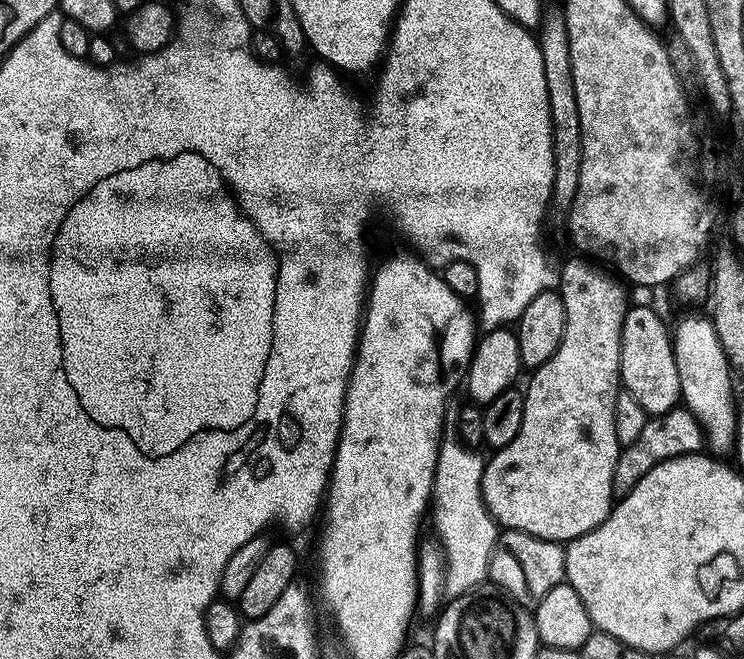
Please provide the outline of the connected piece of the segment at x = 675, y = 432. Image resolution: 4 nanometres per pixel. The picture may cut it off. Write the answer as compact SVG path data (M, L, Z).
M681 406L673 412L667 412L665 416L651 417L646 430L642 430L638 442L627 445L620 453L618 470L614 470L615 495L620 498L629 496L638 486L638 482L642 482L646 474L650 474L650 470L671 460L677 460L679 456L695 456L703 453L705 448L704 427L687 408Z

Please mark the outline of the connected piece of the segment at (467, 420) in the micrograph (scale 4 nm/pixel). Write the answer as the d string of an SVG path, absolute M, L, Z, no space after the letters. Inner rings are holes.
M507 327L496 329L487 333L477 343L476 354L471 357L470 363L466 368L466 388L468 384L468 396L474 403L468 404L460 412L460 417L456 420L456 428L460 431L458 436L459 443L465 444L467 448L479 449L484 444L486 438L486 418L484 408L494 402L494 398L506 394L506 390L517 387L520 372L525 371L522 362L522 346L518 346L518 338L515 331ZM485 339L485 340L484 340Z

